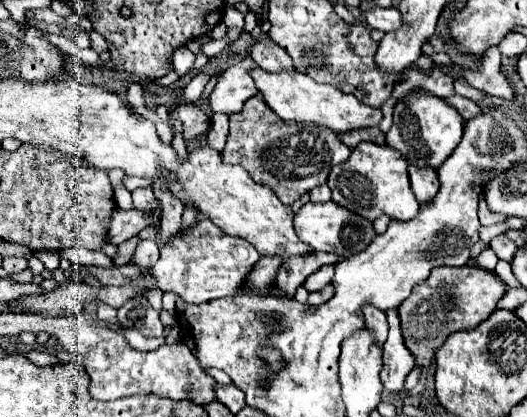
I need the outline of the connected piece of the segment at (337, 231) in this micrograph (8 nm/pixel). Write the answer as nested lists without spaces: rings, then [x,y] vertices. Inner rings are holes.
[[[328,201],[328,203],[306,203],[296,213],[294,225],[298,229],[298,237],[304,243],[308,243],[314,251],[334,253],[338,257],[352,257],[354,253],[360,253],[362,249],[366,249],[370,245],[370,241],[376,235],[374,225],[368,219],[348,211],[346,207],[336,205],[334,201]]]

